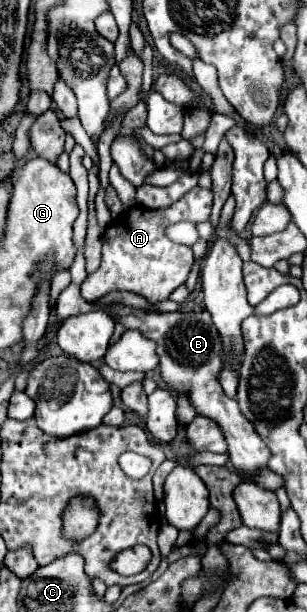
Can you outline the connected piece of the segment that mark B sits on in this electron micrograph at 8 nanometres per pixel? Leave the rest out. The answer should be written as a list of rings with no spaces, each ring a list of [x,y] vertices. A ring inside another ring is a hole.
[[[111,305],[111,309],[119,315],[121,325],[129,325],[129,329],[137,329],[143,337],[157,343],[159,355],[159,371],[165,385],[177,393],[187,393],[191,405],[197,415],[213,419],[227,441],[227,453],[235,467],[253,471],[257,467],[265,467],[269,459],[269,449],[257,437],[253,425],[243,417],[235,399],[227,397],[219,383],[221,371],[221,337],[211,321],[211,315],[205,309],[193,311],[173,311],[173,313],[145,313],[141,309],[131,309],[125,305]]]

